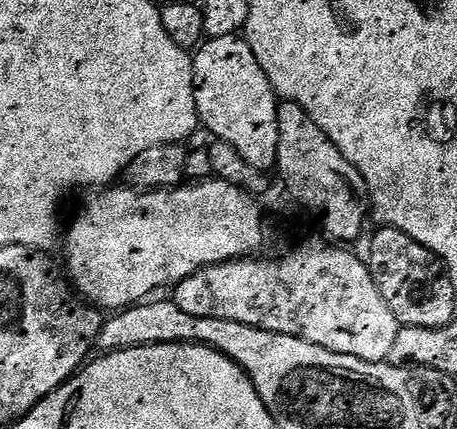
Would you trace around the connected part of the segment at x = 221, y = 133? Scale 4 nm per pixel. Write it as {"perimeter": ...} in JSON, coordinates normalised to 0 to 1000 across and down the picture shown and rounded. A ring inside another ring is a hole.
{"perimeter":[[[532,82],[466,84],[449,91],[435,105],[429,133],[420,140],[420,198],[425,217],[425,261],[435,287],[446,289],[466,310],[470,324],[492,326],[547,387],[571,396],[604,392],[604,361],[608,359],[608,226],[595,205],[591,182],[565,154],[565,135],[556,117],[545,107]]]}

